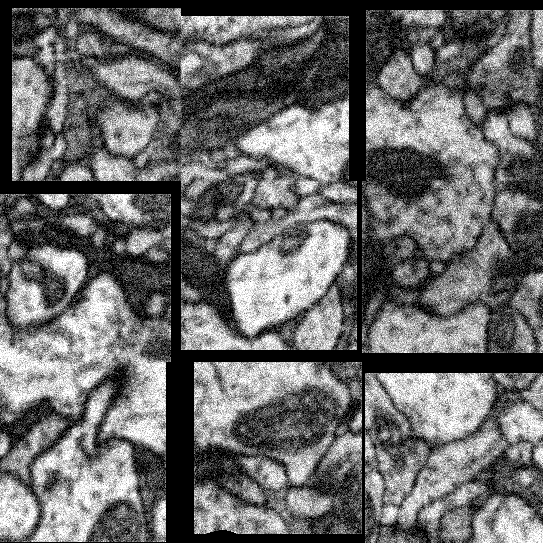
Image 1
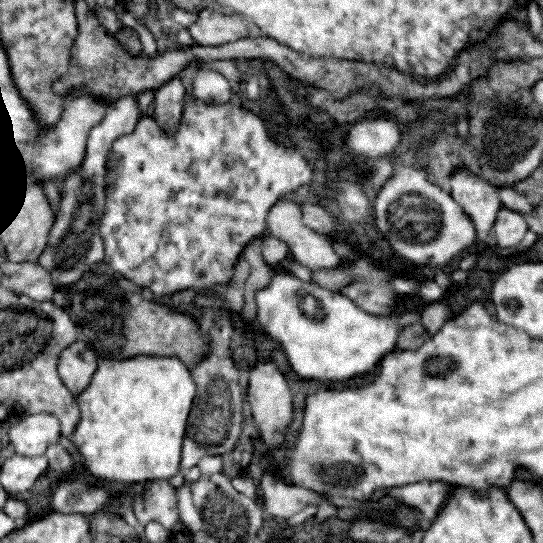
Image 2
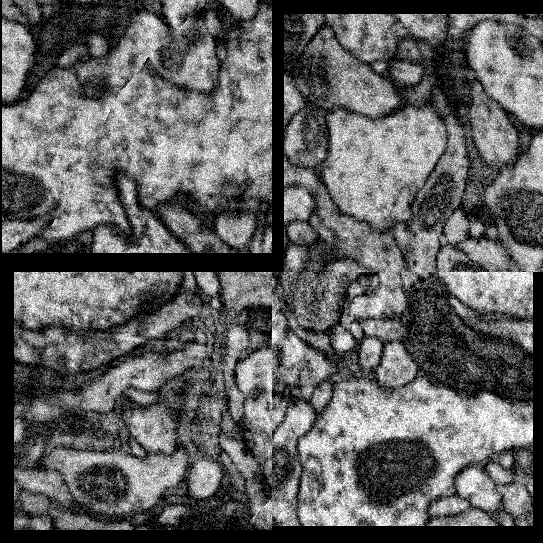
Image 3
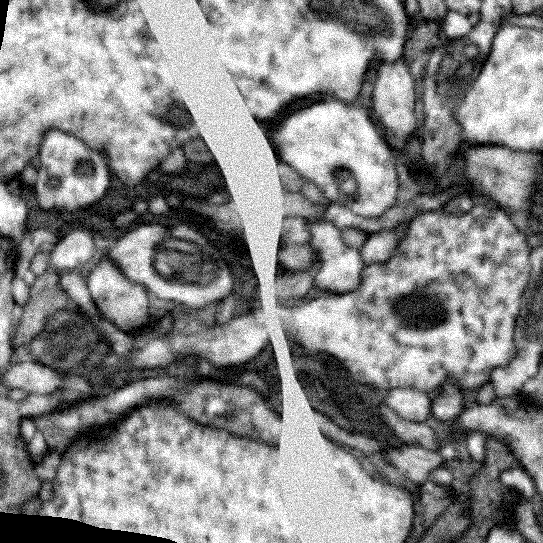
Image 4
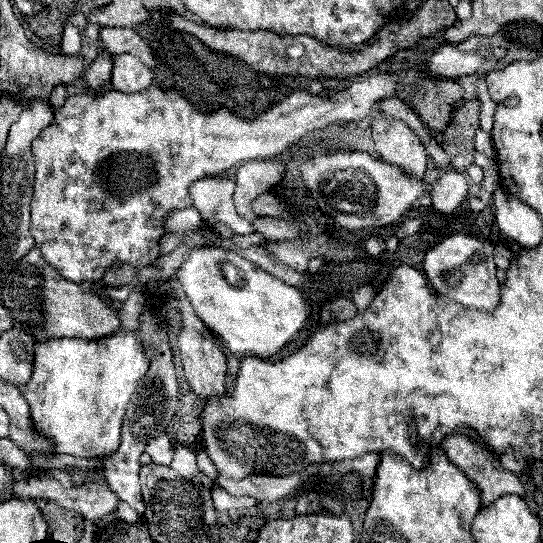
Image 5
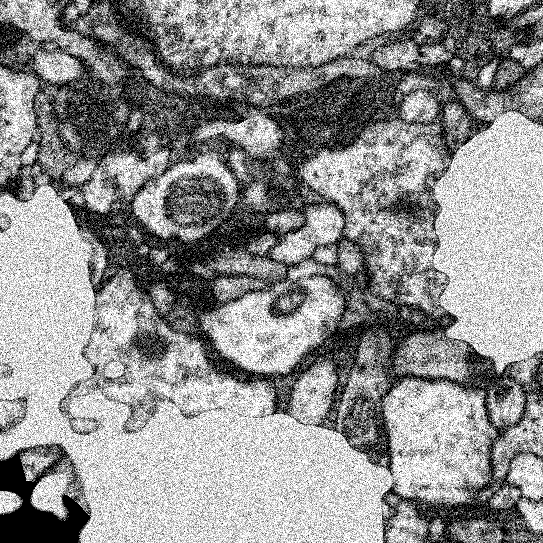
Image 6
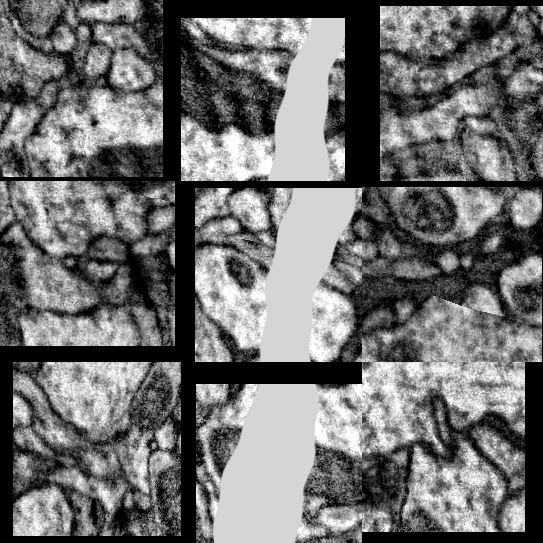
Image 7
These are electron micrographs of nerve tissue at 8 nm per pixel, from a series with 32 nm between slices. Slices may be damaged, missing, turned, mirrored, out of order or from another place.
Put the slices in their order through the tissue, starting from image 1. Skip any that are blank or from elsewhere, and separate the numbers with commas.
1, 3, 7, 5, 4, 6, 2

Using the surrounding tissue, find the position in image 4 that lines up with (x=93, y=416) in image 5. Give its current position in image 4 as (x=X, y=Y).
(x=515, y=69)

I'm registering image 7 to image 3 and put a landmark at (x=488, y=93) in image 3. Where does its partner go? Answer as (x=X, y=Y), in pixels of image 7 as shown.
(x=206, y=316)

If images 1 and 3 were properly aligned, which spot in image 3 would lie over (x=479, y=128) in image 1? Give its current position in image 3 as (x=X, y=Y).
(x=315, y=421)

